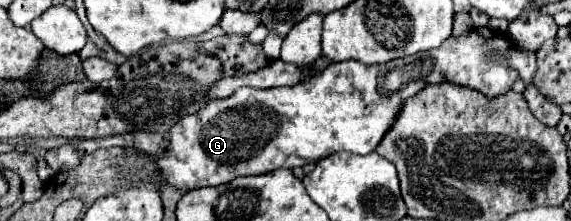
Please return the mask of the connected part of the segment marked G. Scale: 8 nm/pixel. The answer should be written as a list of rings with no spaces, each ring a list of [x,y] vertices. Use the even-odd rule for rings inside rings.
[[[474,27],[474,29],[470,29],[470,31],[466,31],[466,33],[458,35],[458,37],[456,37],[456,35],[450,35],[450,37],[442,43],[442,47],[430,49],[430,53],[428,53],[428,51],[426,51],[426,53],[418,53],[418,55],[410,57],[408,61],[404,59],[402,63],[390,61],[390,63],[384,63],[384,65],[372,65],[372,67],[368,67],[368,65],[354,63],[354,61],[342,61],[342,63],[330,63],[322,73],[314,75],[312,79],[300,81],[300,83],[294,85],[294,87],[276,87],[276,89],[250,89],[250,87],[242,87],[242,89],[234,91],[228,99],[214,99],[214,101],[210,101],[204,109],[200,109],[198,113],[186,115],[184,119],[180,119],[180,121],[170,129],[168,155],[162,157],[162,159],[158,159],[158,163],[160,163],[160,167],[162,167],[164,177],[166,177],[172,185],[176,185],[176,187],[180,187],[180,189],[198,189],[198,187],[228,183],[228,181],[232,181],[232,179],[236,179],[236,177],[242,177],[242,175],[260,175],[260,173],[268,173],[268,171],[274,171],[274,169],[280,169],[280,167],[284,167],[284,169],[304,167],[304,165],[310,163],[310,161],[320,161],[320,159],[324,159],[324,157],[328,157],[328,155],[332,155],[332,153],[338,153],[338,151],[350,151],[350,153],[358,153],[358,155],[368,155],[368,153],[372,153],[372,151],[380,145],[380,141],[384,139],[384,135],[392,129],[394,121],[398,119],[398,115],[400,115],[400,111],[402,111],[402,103],[404,103],[408,97],[414,97],[418,91],[422,91],[422,89],[428,87],[428,85],[438,85],[438,83],[444,83],[444,79],[446,79],[446,81],[452,83],[452,85],[476,89],[476,91],[480,91],[486,99],[494,99],[494,97],[498,97],[498,95],[508,93],[508,91],[512,89],[512,85],[520,79],[520,75],[518,75],[518,71],[512,69],[510,65],[498,63],[494,55],[506,55],[506,53],[510,53],[512,49],[514,49],[514,45],[510,43],[510,39],[508,39],[504,33],[494,33],[494,31],[488,29],[488,27]],[[398,65],[400,65],[400,69],[402,69],[402,65],[404,65],[404,67],[408,65],[408,71],[404,71],[404,75],[402,75],[402,73],[398,71]]]

